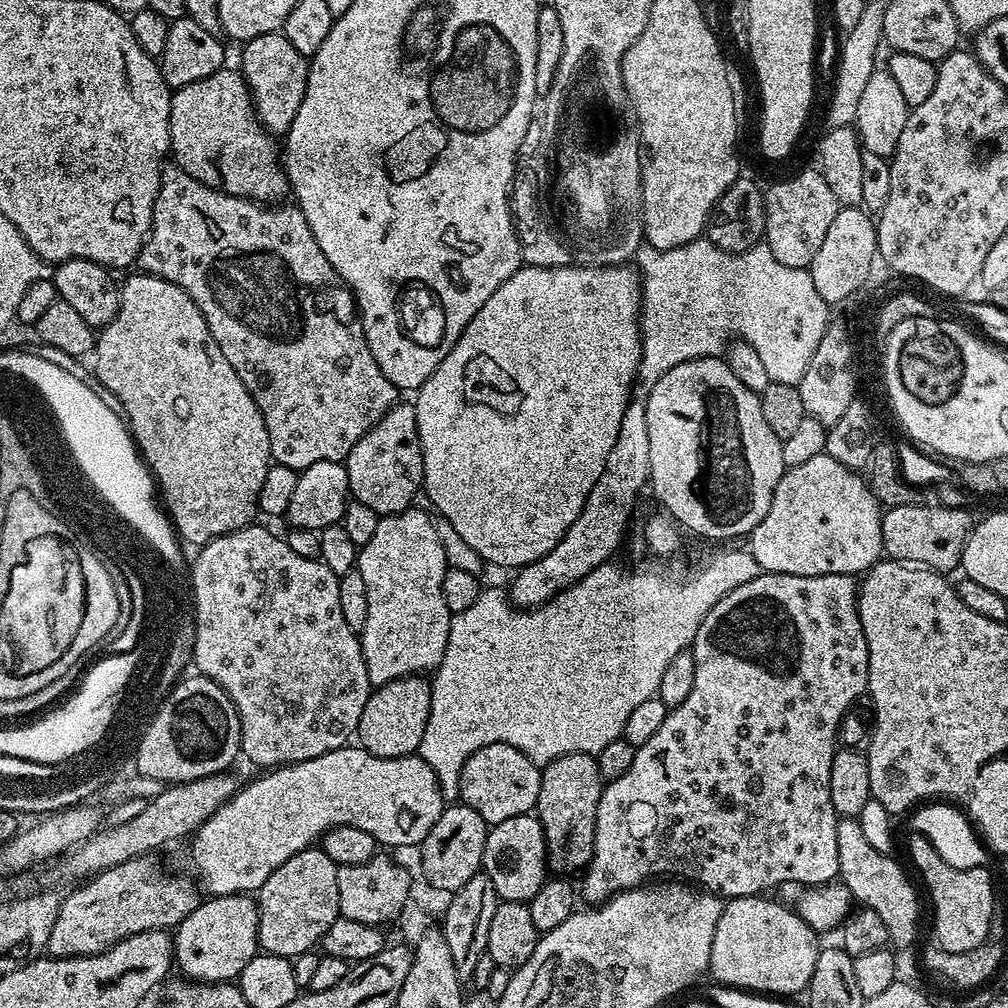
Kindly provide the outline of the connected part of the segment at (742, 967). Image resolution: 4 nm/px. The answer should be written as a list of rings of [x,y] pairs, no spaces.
[[[763,895],[737,896],[729,899],[722,910],[722,918],[718,918],[718,926],[714,930],[714,942],[710,954],[710,976],[721,985],[747,989],[761,994],[786,994],[782,992],[800,992],[807,989],[810,978],[814,974],[814,962],[818,951],[817,933],[800,917],[799,911],[783,908],[772,900],[764,900]]]

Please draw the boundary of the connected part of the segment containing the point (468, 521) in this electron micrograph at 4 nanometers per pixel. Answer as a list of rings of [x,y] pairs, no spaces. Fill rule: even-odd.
[[[627,263],[610,264],[604,267],[580,267],[576,264],[562,268],[521,266],[514,275],[506,278],[506,282],[502,282],[502,286],[498,286],[498,290],[494,290],[494,294],[490,294],[490,298],[482,305],[482,310],[478,310],[478,314],[474,314],[474,318],[470,318],[470,326],[466,326],[466,330],[458,338],[458,342],[454,342],[450,354],[446,354],[446,358],[442,358],[442,362],[438,362],[434,374],[430,374],[430,378],[426,378],[426,382],[415,393],[414,407],[418,418],[418,438],[422,446],[422,466],[424,467],[423,495],[425,497],[428,495],[429,502],[437,508],[435,511],[444,516],[446,522],[450,522],[450,526],[454,526],[454,530],[458,530],[458,535],[480,555],[481,560],[489,565],[497,564],[500,568],[519,570],[530,562],[538,562],[538,558],[542,558],[542,554],[550,554],[550,550],[554,550],[554,546],[558,546],[558,542],[562,542],[566,530],[570,530],[570,526],[574,526],[574,518],[578,518],[578,514],[582,514],[582,506],[586,506],[586,498],[590,498],[590,490],[594,490],[594,482],[598,482],[598,478],[606,466],[606,458],[610,458],[610,450],[614,450],[614,442],[618,442],[618,426],[622,426],[622,414],[626,414],[629,403],[633,399],[632,383],[634,385],[637,383],[640,355],[642,354],[639,317],[641,299],[642,277],[635,267],[629,266]]]

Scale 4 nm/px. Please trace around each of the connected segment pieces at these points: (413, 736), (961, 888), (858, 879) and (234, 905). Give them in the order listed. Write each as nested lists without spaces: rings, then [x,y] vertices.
[[[420,674],[398,677],[373,691],[356,727],[355,739],[359,747],[378,758],[402,758],[419,753],[422,730],[426,730],[426,722],[430,718],[432,697],[432,685],[424,679]]]
[[[913,831],[910,836],[908,856],[912,859],[913,866],[920,871],[920,876],[928,887],[928,896],[932,899],[932,916],[936,919],[935,943],[946,951],[974,950],[989,939],[992,914],[998,908],[989,869],[958,869],[950,866],[923,834]]]
[[[856,818],[837,819],[839,883],[850,890],[857,905],[874,910],[882,922],[886,922],[888,939],[900,948],[908,948],[916,940],[916,927],[920,924],[920,900],[916,888],[908,881],[906,873],[896,860],[872,845],[869,833]]]
[[[251,895],[243,896],[213,896],[205,899],[174,930],[174,964],[181,968],[183,975],[193,982],[219,984],[232,982],[239,977],[240,972],[250,962],[250,958],[258,955],[258,910],[256,901]]]

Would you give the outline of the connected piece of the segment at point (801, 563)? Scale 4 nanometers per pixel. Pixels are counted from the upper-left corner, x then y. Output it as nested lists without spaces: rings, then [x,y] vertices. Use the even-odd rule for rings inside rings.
[[[827,454],[809,458],[802,466],[787,469],[774,490],[770,510],[762,522],[750,533],[750,551],[761,572],[781,572],[799,576],[822,574],[863,574],[881,559],[882,505],[869,488],[867,479],[859,471],[842,466]]]

